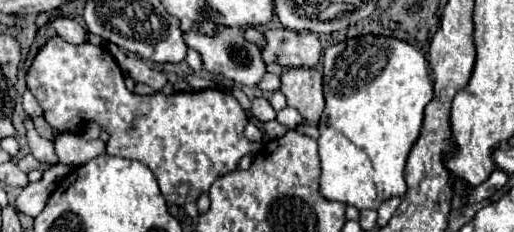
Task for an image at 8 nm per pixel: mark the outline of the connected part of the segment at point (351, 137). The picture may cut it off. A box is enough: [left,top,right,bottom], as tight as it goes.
[319,36,433,210]

